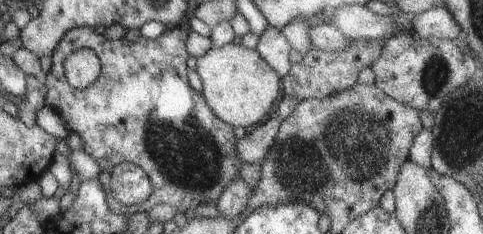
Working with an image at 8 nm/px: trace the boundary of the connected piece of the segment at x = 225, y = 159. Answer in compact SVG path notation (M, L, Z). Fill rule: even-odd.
M184 24L167 27L154 39L139 37L135 42L121 38L109 39L96 33L91 27L75 27L63 34L51 56L51 65L41 78L46 87L44 105L57 114L67 131L67 137L74 134L82 142L83 153L89 155L99 168L97 181L101 191L105 193L105 205L114 214L133 214L147 212L153 205L165 203L184 212L195 209L198 205L215 204L221 191L231 183L231 179L239 177L241 161L235 155L236 138L233 128L226 125L207 107L203 96L193 90L187 81L187 58L185 39L188 30ZM78 48L89 48L100 61L100 72L97 79L83 89L73 89L65 79L62 61L67 53ZM127 162L140 167L152 183L151 195L140 204L121 205L111 195L109 177L113 167Z

